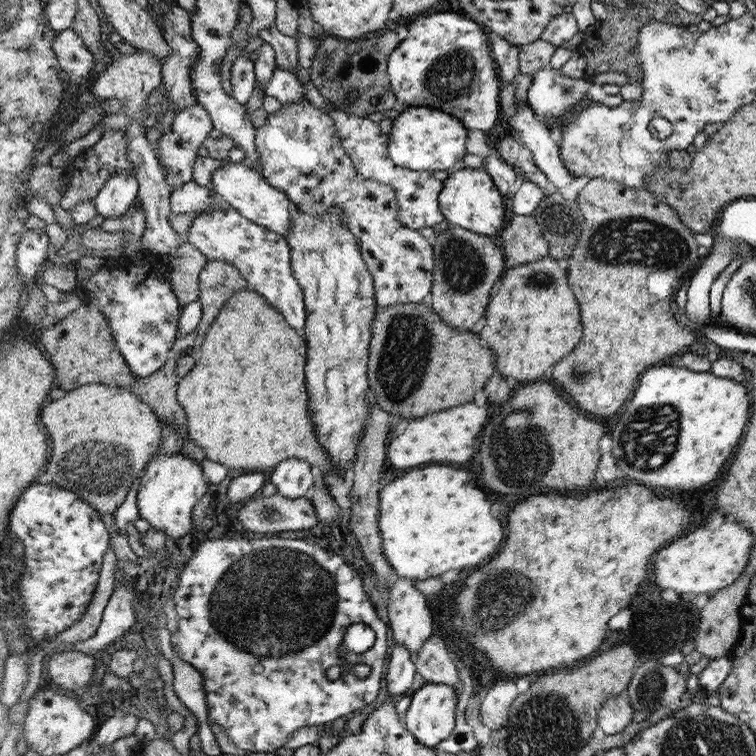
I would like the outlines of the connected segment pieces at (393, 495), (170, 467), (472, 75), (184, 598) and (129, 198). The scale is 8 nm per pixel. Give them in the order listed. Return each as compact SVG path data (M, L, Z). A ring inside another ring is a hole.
M432 465L422 470L408 472L380 492L380 520L378 529L382 534L384 556L398 577L420 581L438 577L449 570L463 570L477 566L492 556L502 540L504 528L502 522L492 516L492 502L488 496L472 484L464 484L464 470L456 470L450 465Z
M183 452L156 456L141 478L138 494L141 518L170 539L188 537L195 528L196 506L208 494L211 485L203 463L191 456Z
M438 12L414 20L408 38L392 52L389 76L403 108L428 107L459 117L468 130L490 130L500 110L500 82L490 56L489 36L471 18Z
M268 537L260 540L224 538L224 540L210 540L200 545L184 569L178 580L179 587L174 598L180 617L180 627L173 635L172 644L174 644L176 654L198 668L204 675L207 684L210 722L221 725L228 733L229 739L238 748L248 750L250 753L273 753L278 748L285 746L287 738L290 738L292 733L299 728L319 724L326 727L332 720L346 716L350 712L368 711L382 700L386 687L385 676L388 670L388 660L391 660L390 652L388 652L388 640L392 640L391 624L388 624L388 620L384 620L384 616L380 616L380 608L376 608L376 604L373 604L368 597L368 592L364 592L362 580L360 580L360 576L356 576L356 570L352 566L348 566L340 556L330 554L316 544L306 544L304 540ZM352 624L367 624L375 629L376 638L373 648L366 654L351 654L350 652L342 654L344 634ZM359 662L363 662L364 666L370 666L370 674L364 678L359 678L354 673L353 667L358 666Z
M124 171L108 180L103 191L95 198L100 220L122 218L139 205L141 184L137 173Z

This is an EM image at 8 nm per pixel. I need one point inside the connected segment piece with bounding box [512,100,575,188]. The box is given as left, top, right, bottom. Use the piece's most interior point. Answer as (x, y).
(545, 153)

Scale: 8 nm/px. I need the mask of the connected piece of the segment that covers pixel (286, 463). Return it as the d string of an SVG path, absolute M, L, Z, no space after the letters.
M287 458L274 467L270 474L270 482L276 486L277 493L292 499L304 497L304 494L310 490L310 486L316 482L318 471L313 468L306 460L298 460L297 458Z

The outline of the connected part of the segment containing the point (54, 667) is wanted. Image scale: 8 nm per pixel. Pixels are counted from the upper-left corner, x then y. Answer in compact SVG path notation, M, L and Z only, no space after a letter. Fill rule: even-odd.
M77 648L72 652L52 655L50 673L55 685L77 691L92 682L98 662Z

